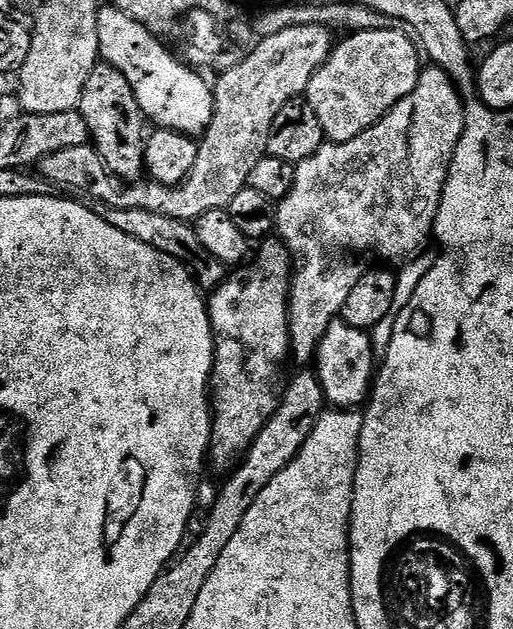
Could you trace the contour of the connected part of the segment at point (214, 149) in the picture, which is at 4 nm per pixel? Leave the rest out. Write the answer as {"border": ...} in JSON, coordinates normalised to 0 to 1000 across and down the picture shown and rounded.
{"border":[[[634,41],[563,43],[552,46],[548,52],[536,52],[499,67],[497,78],[483,89],[472,89],[458,105],[437,111],[427,119],[429,126],[417,127],[415,132],[419,178],[415,192],[392,216],[384,256],[368,281],[361,281],[361,288],[353,288],[343,297],[314,294],[287,281],[269,288],[228,281],[177,231],[150,231],[150,237],[119,237],[119,243],[88,250],[84,258],[74,261],[74,277],[94,285],[97,291],[105,291],[109,299],[133,297],[138,304],[156,304],[158,308],[170,310],[172,318],[205,320],[205,326],[220,326],[228,332],[283,332],[290,339],[314,339],[322,345],[366,351],[384,350],[409,335],[442,332],[462,308],[480,299],[485,275],[493,272],[501,256],[519,246],[524,211],[542,180],[563,159],[581,157],[596,149],[602,129],[612,122],[616,110],[630,107],[645,89],[653,70],[653,59],[647,56],[651,56],[647,48]]]}

